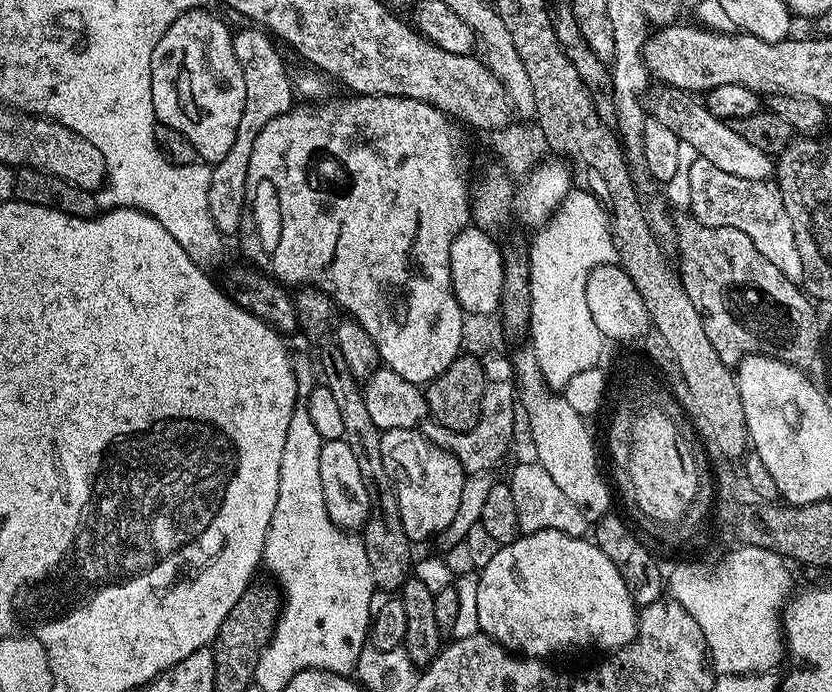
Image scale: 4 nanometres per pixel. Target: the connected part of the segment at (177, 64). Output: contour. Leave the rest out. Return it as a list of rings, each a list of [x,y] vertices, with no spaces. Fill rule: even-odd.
[[[193,10],[184,12],[162,34],[162,42],[154,46],[150,62],[152,71],[152,101],[159,123],[174,126],[181,134],[186,134],[194,146],[197,157],[209,166],[215,164],[234,146],[238,134],[238,122],[242,122],[242,110],[246,106],[246,78],[242,78],[242,66],[234,54],[232,45],[233,29],[228,29],[212,12]]]

